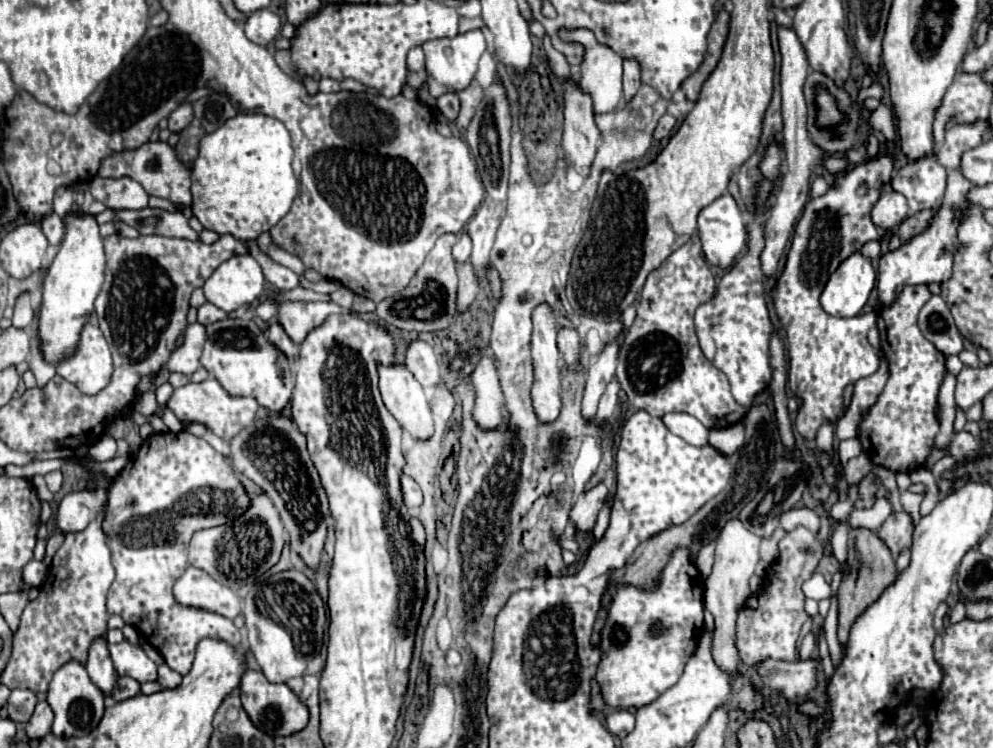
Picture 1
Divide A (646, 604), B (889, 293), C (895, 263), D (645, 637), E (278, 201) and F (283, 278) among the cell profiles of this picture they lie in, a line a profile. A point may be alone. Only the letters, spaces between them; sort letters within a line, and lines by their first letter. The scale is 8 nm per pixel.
A D
B C
E
F

